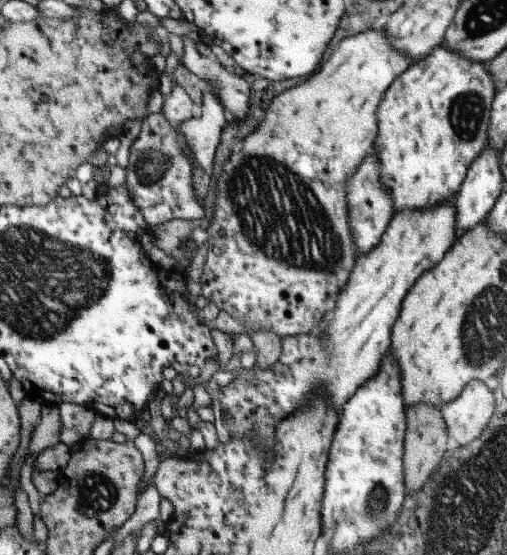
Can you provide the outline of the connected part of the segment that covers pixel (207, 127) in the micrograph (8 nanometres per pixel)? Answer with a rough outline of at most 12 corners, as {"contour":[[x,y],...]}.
{"contour":[[208,85],[200,114],[178,124],[208,175],[226,119]]}

